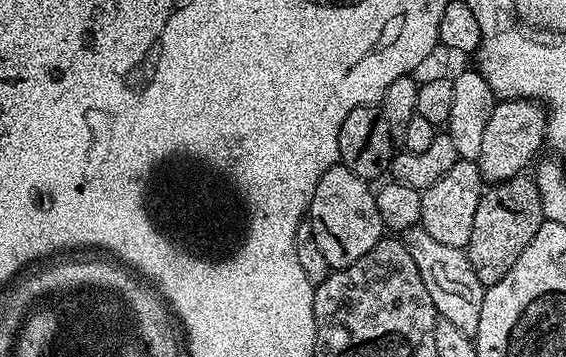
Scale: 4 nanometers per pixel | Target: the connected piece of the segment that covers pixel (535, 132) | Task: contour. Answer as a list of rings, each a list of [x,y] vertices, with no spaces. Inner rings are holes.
[[[498,100],[492,110],[492,118],[488,118],[488,126],[484,130],[484,139],[480,145],[480,154],[476,161],[483,181],[499,184],[519,175],[530,163],[535,163],[534,155],[541,150],[546,140],[546,110],[541,104],[533,100]]]

